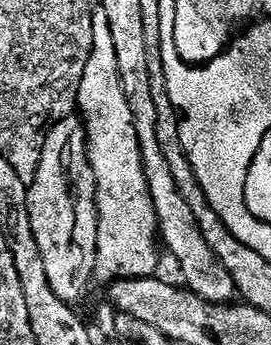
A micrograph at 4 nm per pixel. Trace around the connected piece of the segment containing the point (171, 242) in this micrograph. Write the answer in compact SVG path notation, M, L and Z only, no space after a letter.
M129 43L129 45L121 45L121 53L117 57L121 83L134 119L143 170L157 215L160 240L164 248L166 245L175 257L186 288L207 302L228 304L237 293L234 280L231 279L230 272L223 266L223 263L219 262L218 257L211 251L210 244L203 238L203 233L199 231L197 221L189 207L189 201L182 196L177 181L171 175L170 165L158 141L157 99L156 96L153 97L151 91L151 75L147 67L149 51L141 51L141 45Z

